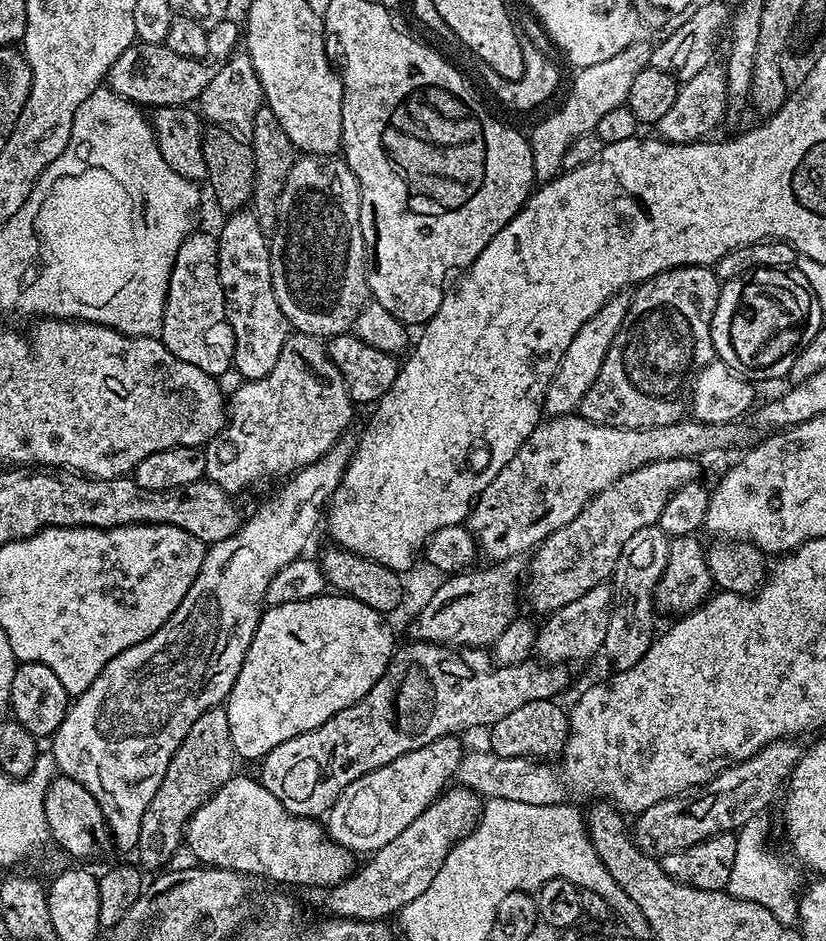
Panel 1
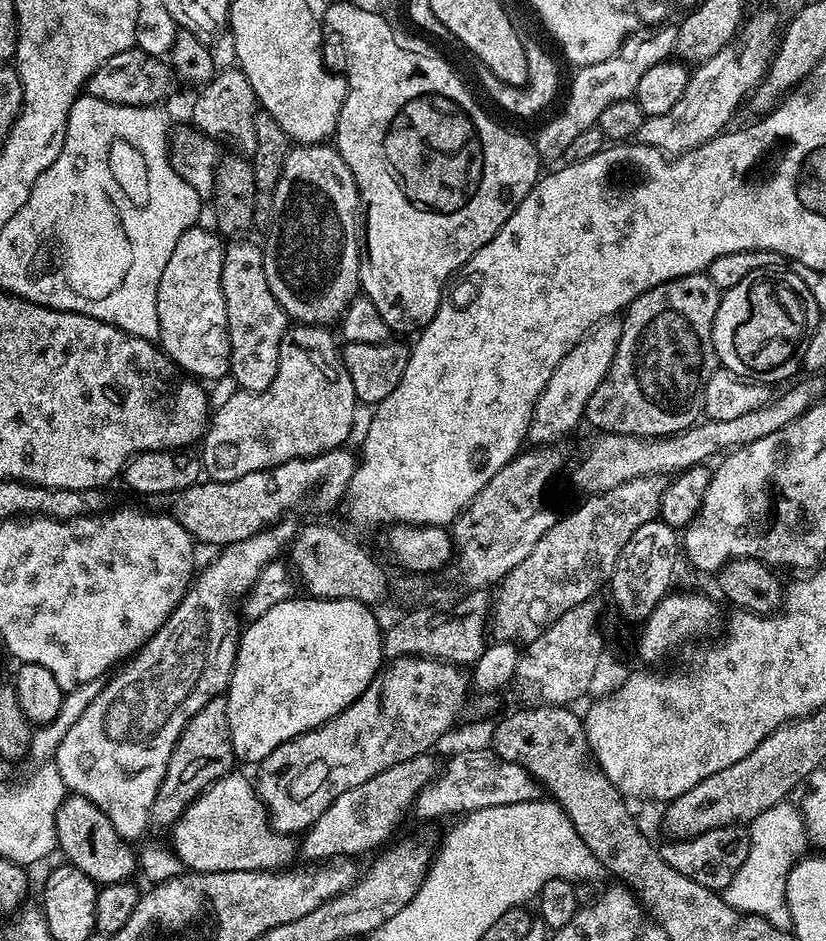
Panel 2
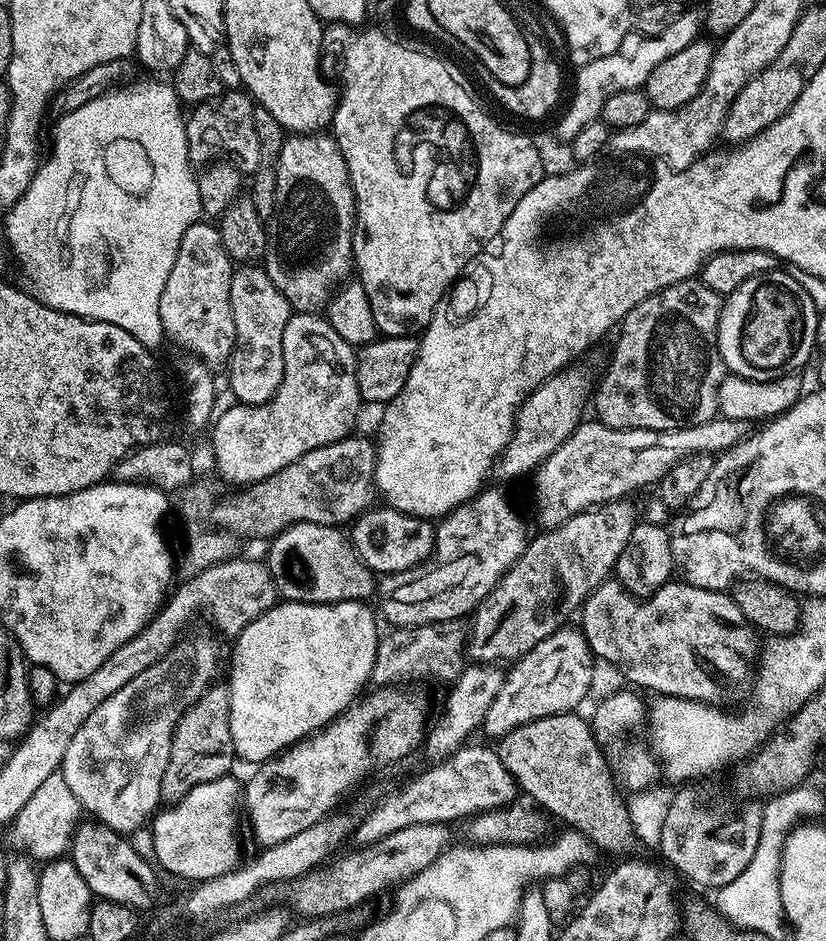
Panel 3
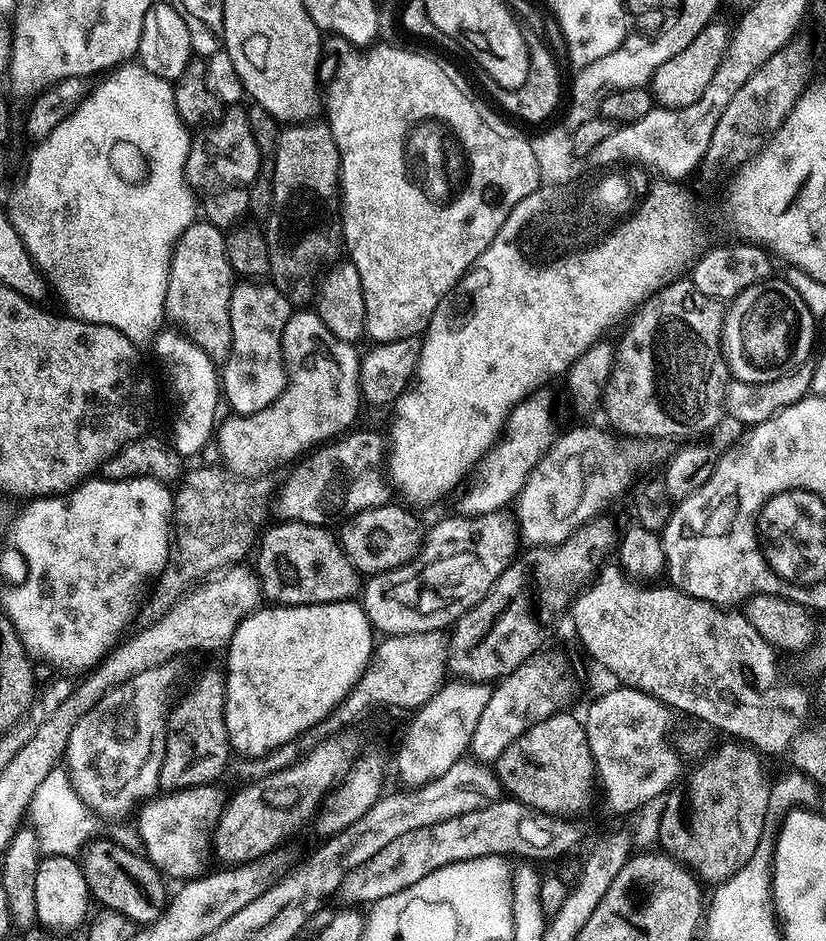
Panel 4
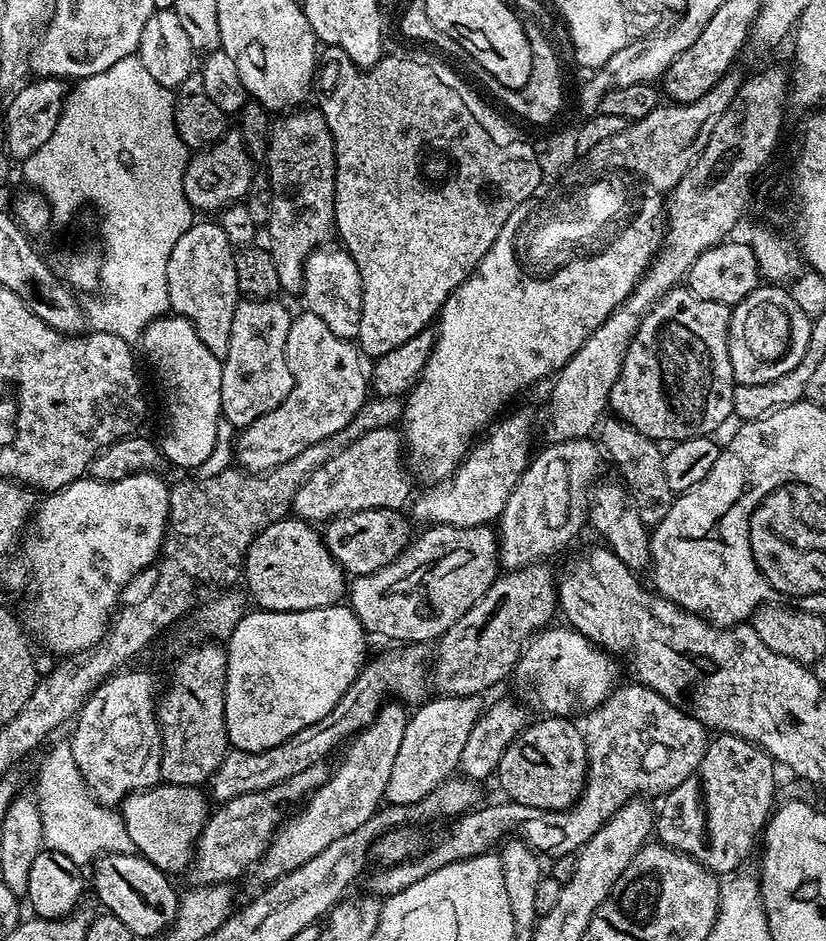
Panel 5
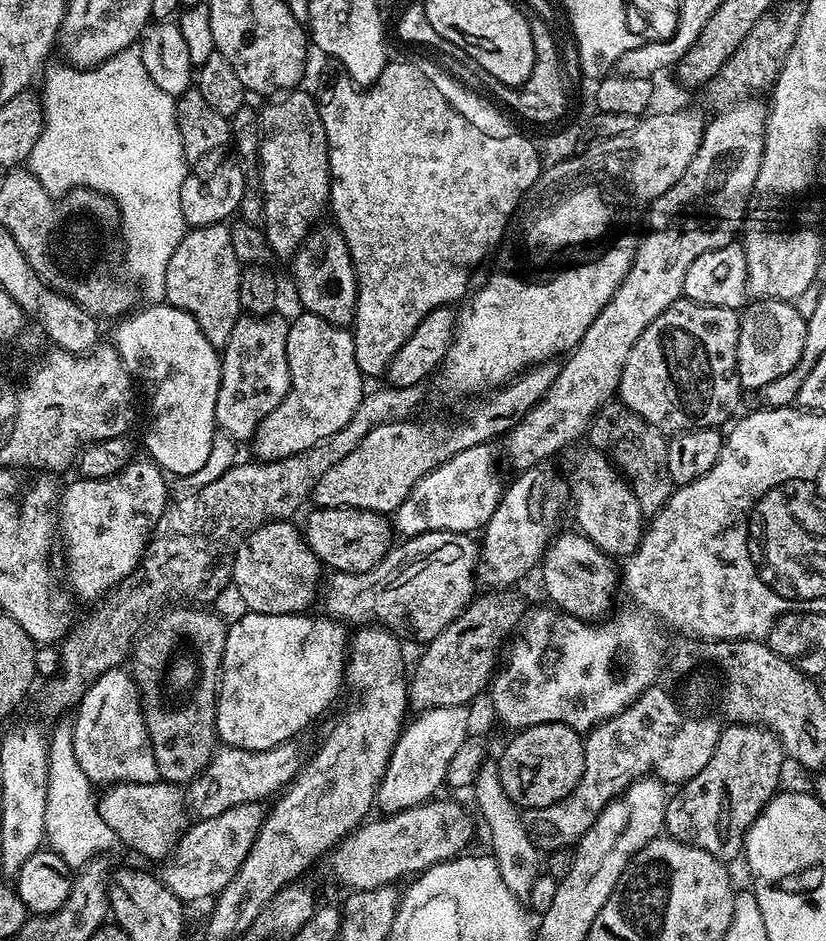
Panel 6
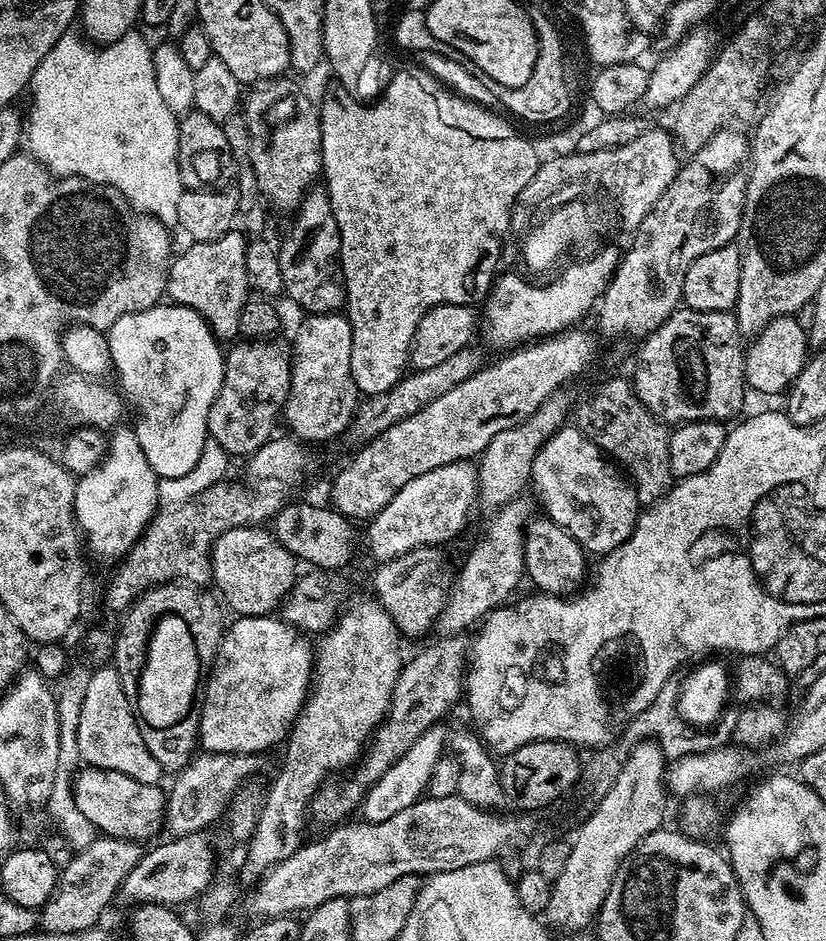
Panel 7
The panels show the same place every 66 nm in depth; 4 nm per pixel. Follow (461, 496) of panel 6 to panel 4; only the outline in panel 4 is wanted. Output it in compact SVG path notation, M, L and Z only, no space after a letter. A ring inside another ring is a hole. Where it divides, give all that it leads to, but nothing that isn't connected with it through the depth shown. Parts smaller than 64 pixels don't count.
M547 387L540 388L514 406L496 446L488 451L478 465L480 480L473 479L472 489L460 500L461 513L480 516L482 513L504 510L520 495L526 478L550 450L558 435L556 412L552 409L552 396L548 391Z

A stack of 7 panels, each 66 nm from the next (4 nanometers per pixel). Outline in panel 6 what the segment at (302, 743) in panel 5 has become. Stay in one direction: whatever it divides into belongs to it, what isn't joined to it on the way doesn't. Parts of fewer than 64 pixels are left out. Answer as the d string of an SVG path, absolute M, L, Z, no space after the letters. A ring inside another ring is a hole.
M295 739L287 740L285 744L274 746L270 750L246 750L245 748L230 748L227 746L217 747L213 752L210 762L200 774L192 779L192 783L186 788L186 808L189 813L193 812L196 820L214 818L226 810L230 810L239 804L260 804L267 796L275 797L284 791L291 783L293 777L300 771L306 760L306 752L296 745Z

